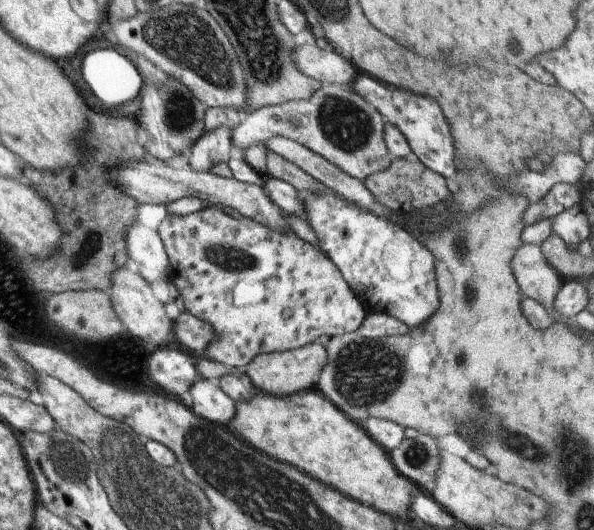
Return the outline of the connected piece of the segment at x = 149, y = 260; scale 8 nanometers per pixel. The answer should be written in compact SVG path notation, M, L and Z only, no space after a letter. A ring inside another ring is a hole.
M134 222L126 232L124 232L124 242L126 242L126 254L128 254L128 267L136 270L146 280L166 282L172 284L172 264L168 260L168 254L164 250L164 244L157 230L144 227L140 223Z

